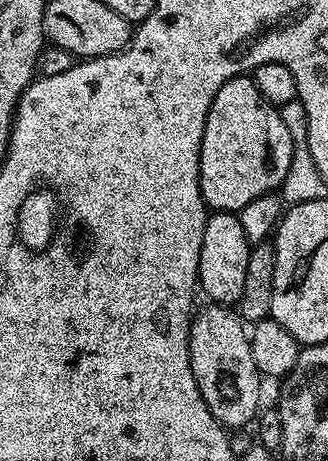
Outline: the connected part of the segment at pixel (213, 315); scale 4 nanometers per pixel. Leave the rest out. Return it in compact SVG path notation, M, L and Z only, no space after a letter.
M213 303L207 304L207 306L207 309L200 310L201 308L199 308L193 314L190 323L190 366L192 367L192 375L196 379L204 403L208 403L208 411L212 411L212 415L220 424L226 426L227 430L235 431L234 429L248 424L249 421L251 424L257 418L260 406L263 404L261 401L264 378L252 359L248 329L242 318L238 316L233 308Z

